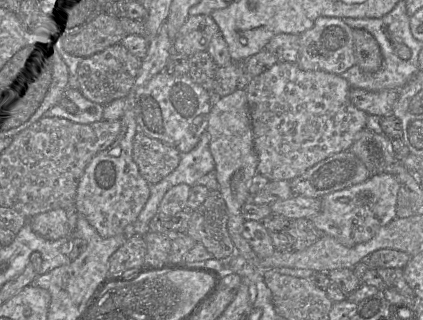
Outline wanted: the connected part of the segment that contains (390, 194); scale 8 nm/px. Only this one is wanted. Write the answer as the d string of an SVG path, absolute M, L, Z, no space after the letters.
M387 173L371 175L367 180L321 197L321 210L311 218L321 234L327 234L345 246L369 241L376 232L396 217L399 183Z

